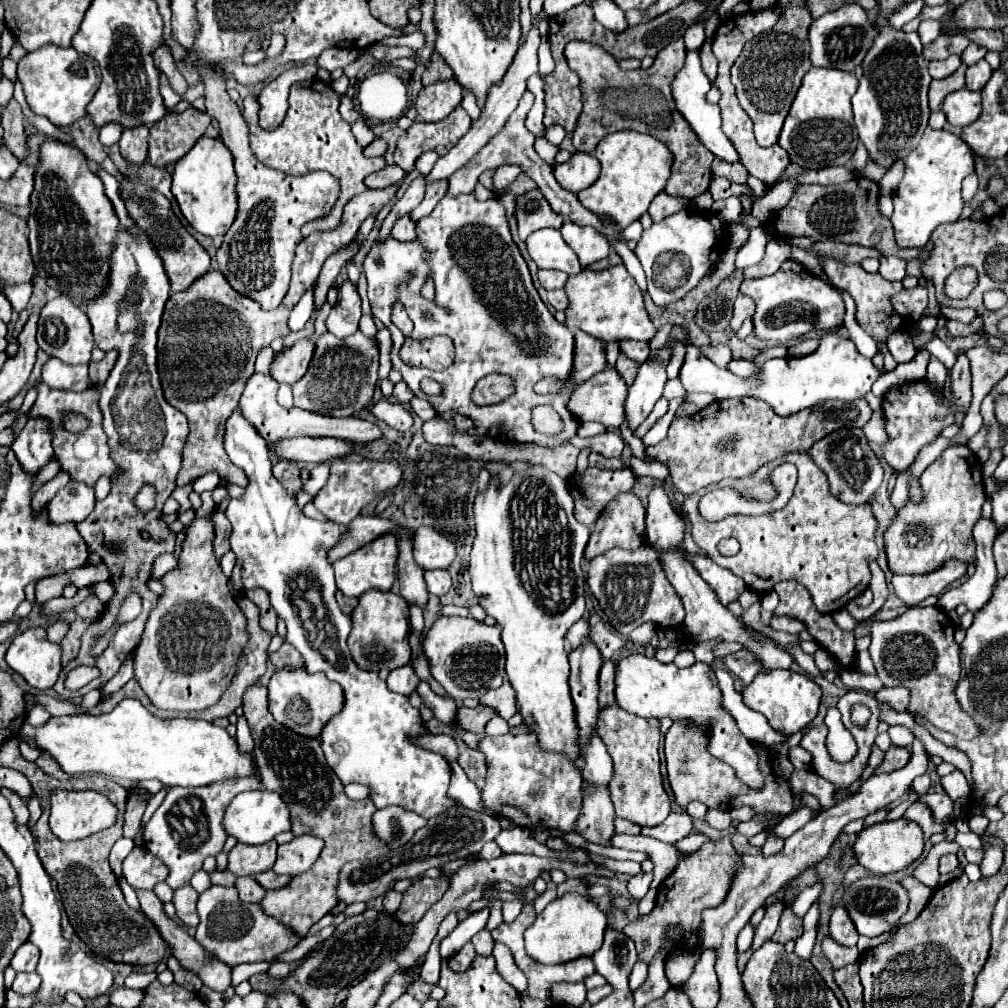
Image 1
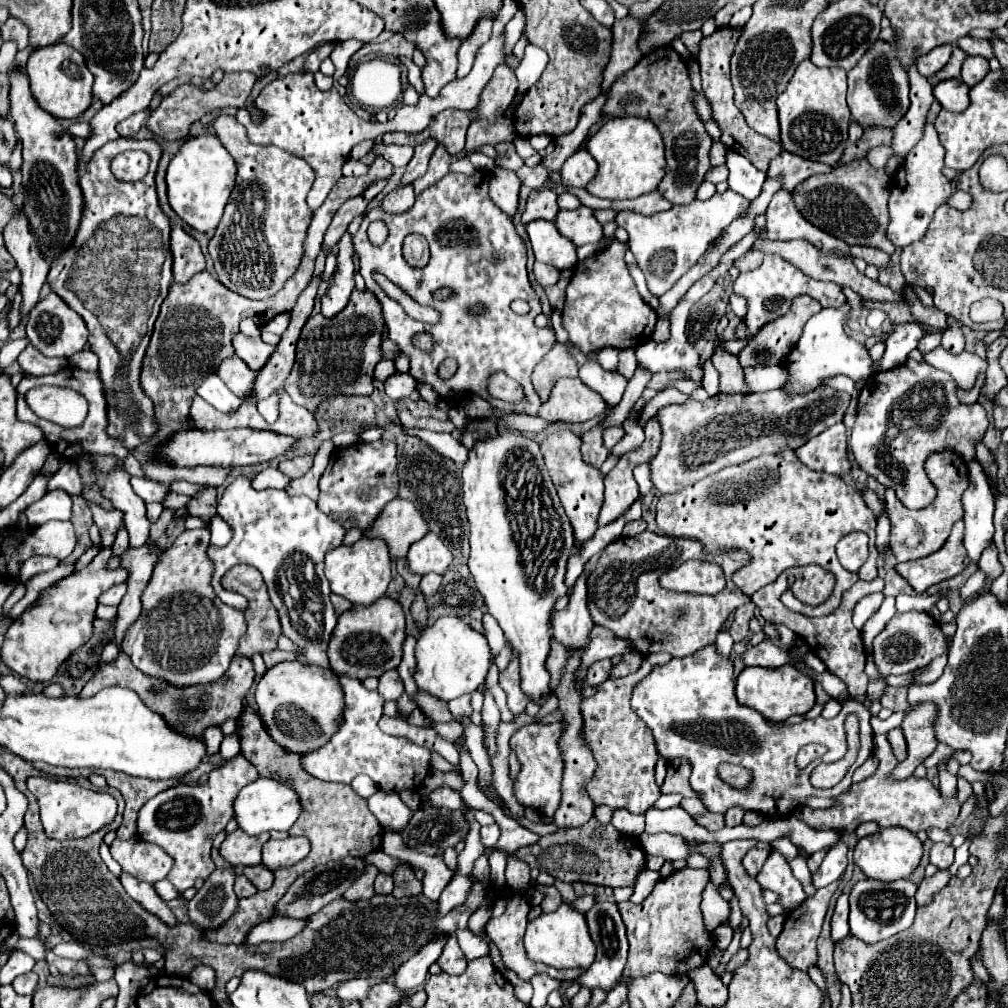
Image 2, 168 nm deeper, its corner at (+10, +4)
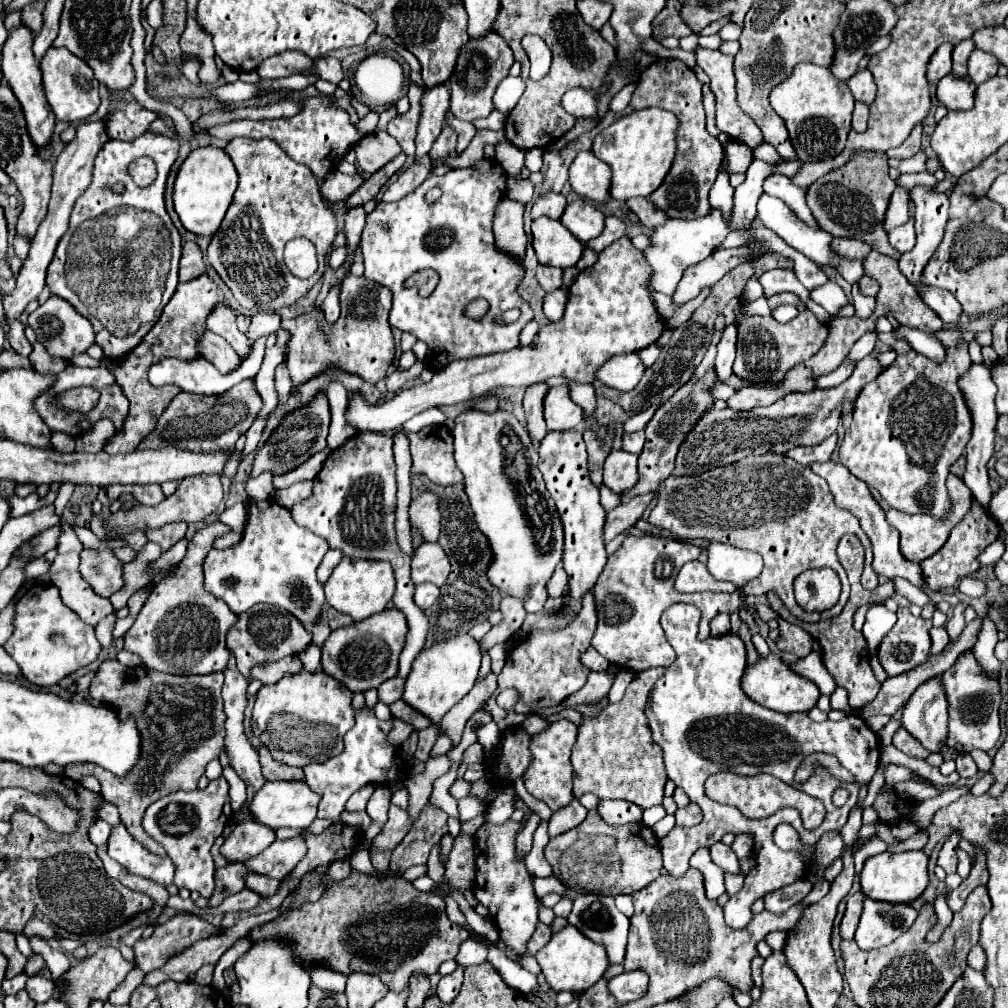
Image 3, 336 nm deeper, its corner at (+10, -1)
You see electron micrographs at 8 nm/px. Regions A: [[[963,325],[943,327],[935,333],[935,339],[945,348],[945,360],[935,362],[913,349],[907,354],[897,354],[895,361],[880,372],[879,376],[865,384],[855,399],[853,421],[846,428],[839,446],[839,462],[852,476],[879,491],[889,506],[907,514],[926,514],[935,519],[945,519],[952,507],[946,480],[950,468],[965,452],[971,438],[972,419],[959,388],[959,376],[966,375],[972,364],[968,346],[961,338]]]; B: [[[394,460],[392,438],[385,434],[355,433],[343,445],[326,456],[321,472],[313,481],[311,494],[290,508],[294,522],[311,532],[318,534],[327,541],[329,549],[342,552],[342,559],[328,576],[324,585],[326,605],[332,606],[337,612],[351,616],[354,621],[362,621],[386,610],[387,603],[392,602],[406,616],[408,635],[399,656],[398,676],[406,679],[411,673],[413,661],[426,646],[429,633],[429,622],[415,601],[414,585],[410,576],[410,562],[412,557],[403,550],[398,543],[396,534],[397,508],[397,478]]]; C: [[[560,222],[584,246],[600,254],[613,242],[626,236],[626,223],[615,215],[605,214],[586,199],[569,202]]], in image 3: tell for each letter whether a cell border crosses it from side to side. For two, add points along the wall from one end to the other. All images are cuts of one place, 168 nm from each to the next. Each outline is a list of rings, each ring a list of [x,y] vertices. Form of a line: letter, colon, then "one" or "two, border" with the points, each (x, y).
A: one
B: two, border (342, 557), (386, 560), (390, 564), (395, 578), (392, 600)
C: two, border (606, 216), (604, 227), (599, 235), (585, 244)

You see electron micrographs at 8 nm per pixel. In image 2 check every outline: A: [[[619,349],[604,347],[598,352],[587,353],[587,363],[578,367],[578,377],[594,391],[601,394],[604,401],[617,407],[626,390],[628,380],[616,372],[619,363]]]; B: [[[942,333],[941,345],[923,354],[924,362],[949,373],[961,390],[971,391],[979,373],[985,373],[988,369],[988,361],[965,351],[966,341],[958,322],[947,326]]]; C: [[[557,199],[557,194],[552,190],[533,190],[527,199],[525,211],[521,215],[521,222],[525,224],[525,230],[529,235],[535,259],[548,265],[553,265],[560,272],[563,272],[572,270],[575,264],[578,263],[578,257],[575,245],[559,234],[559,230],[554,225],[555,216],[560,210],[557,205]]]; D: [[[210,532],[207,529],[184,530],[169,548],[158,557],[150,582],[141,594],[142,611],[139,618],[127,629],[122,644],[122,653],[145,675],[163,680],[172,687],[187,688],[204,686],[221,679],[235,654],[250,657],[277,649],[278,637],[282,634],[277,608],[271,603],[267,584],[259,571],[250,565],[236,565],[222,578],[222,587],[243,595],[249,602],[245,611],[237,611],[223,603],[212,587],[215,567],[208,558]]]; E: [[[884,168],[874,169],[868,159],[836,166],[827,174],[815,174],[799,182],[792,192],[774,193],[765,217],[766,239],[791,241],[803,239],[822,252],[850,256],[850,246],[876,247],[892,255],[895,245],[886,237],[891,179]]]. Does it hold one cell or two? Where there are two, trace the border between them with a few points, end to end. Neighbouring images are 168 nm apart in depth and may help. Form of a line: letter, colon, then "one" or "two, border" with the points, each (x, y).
A: two, border (597, 352), (596, 360), (606, 370), (615, 371)
B: two, border (940, 346), (953, 354), (964, 350)
C: two, border (553, 222), (539, 218), (525, 224)
D: two, border (244, 612), (245, 632), (236, 648), (237, 653)
E: two, border (792, 192), (791, 198), (794, 205), (806, 220), (829, 234), (841, 238), (850, 245)

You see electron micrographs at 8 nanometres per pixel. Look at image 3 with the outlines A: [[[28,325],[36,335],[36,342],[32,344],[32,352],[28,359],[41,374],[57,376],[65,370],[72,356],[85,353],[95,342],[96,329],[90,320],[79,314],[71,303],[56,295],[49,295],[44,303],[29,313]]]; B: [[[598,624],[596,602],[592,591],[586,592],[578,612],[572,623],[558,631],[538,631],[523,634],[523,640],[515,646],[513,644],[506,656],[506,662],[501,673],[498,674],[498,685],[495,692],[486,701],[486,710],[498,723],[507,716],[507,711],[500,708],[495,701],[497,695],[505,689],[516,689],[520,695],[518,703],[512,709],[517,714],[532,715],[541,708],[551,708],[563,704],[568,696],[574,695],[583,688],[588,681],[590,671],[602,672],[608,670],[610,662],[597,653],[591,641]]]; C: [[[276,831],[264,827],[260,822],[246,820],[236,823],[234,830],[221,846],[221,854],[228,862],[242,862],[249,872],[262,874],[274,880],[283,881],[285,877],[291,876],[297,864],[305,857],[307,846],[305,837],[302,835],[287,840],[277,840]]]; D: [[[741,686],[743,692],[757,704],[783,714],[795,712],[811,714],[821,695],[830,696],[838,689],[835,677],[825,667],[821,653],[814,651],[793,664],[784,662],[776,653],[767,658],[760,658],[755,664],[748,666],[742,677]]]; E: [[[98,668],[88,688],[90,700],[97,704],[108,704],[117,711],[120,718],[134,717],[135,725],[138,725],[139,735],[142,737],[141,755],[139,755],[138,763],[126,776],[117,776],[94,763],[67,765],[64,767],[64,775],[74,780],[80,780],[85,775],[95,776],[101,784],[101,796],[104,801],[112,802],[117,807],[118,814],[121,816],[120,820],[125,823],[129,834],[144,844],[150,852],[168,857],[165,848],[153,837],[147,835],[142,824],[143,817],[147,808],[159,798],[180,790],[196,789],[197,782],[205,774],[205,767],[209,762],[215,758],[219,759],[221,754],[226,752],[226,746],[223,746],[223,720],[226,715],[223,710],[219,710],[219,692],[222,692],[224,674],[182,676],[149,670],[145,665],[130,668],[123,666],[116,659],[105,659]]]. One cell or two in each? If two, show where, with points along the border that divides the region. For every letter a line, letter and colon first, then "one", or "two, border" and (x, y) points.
A: two, border (36, 341), (52, 355), (63, 356), (68, 359)
B: two, border (590, 644), (581, 655), (581, 662), (589, 671)
C: two, border (276, 839), (258, 854), (243, 862)
D: two, border (790, 664), (795, 671), (810, 679), (822, 694)
E: one

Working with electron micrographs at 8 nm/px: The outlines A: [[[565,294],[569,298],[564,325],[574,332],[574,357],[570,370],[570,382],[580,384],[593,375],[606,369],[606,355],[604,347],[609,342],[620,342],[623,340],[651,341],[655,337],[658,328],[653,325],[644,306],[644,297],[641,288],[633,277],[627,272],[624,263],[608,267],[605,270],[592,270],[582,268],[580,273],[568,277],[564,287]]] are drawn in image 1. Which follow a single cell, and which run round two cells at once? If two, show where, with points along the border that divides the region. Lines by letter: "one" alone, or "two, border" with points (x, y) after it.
A: two, border (573, 331), (578, 328), (605, 344)

